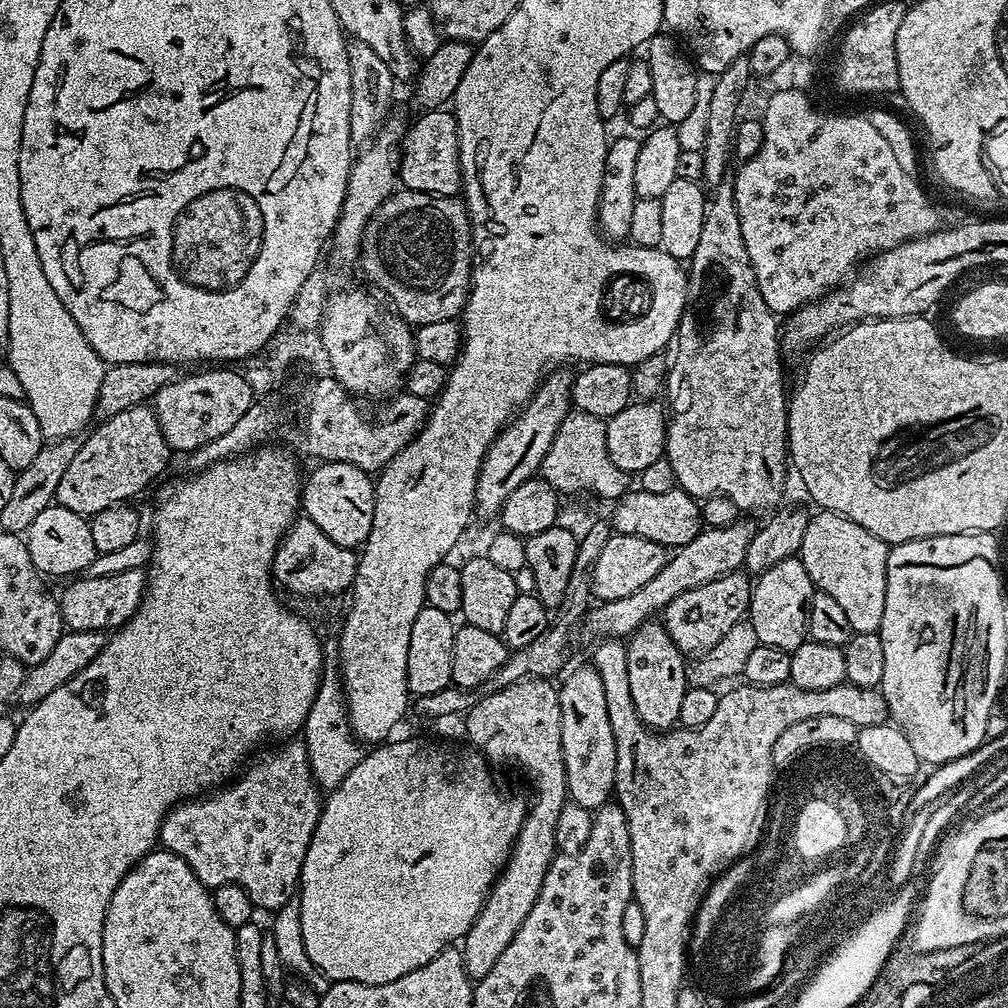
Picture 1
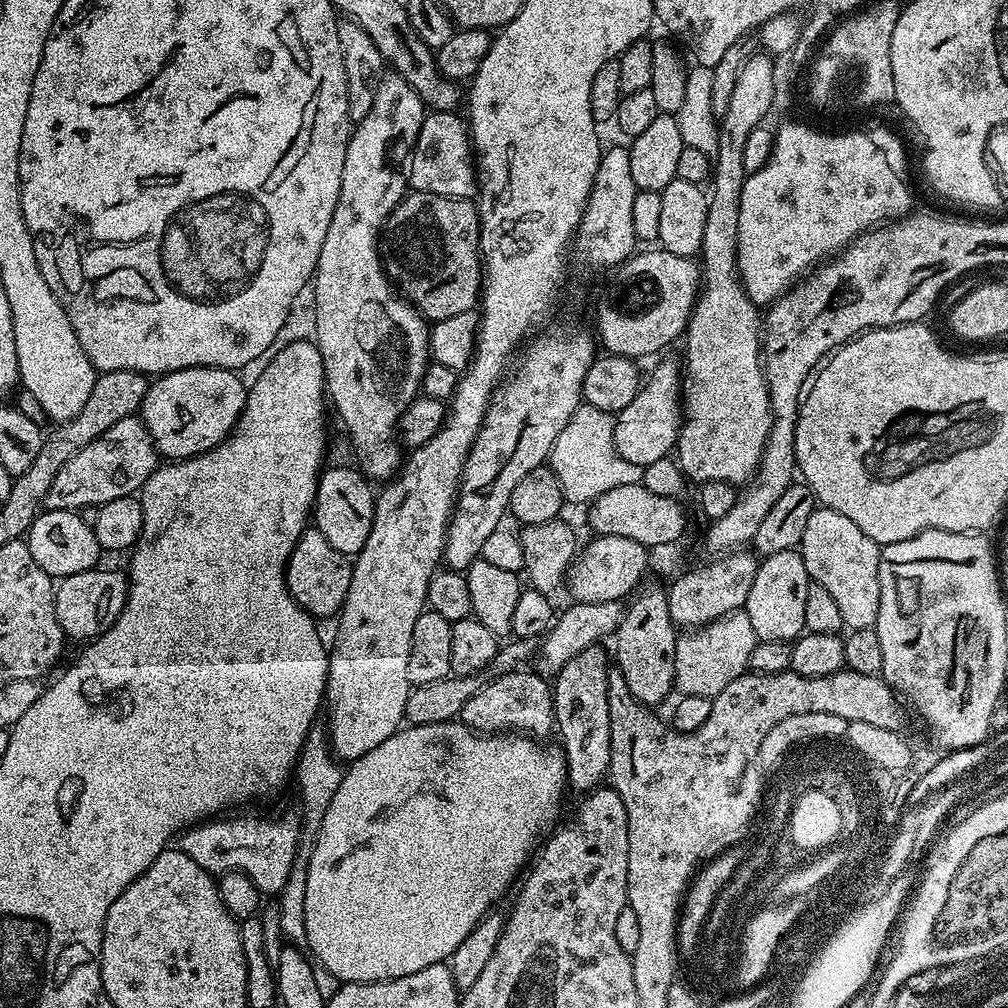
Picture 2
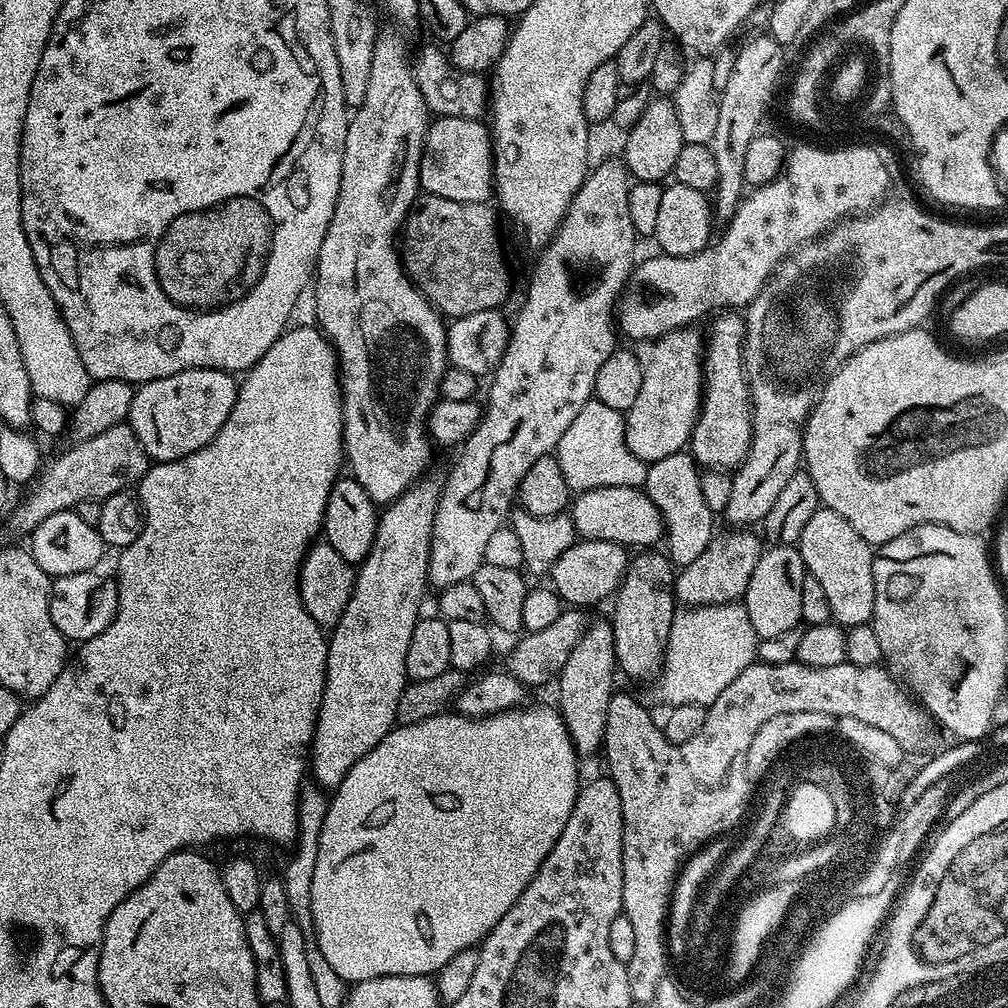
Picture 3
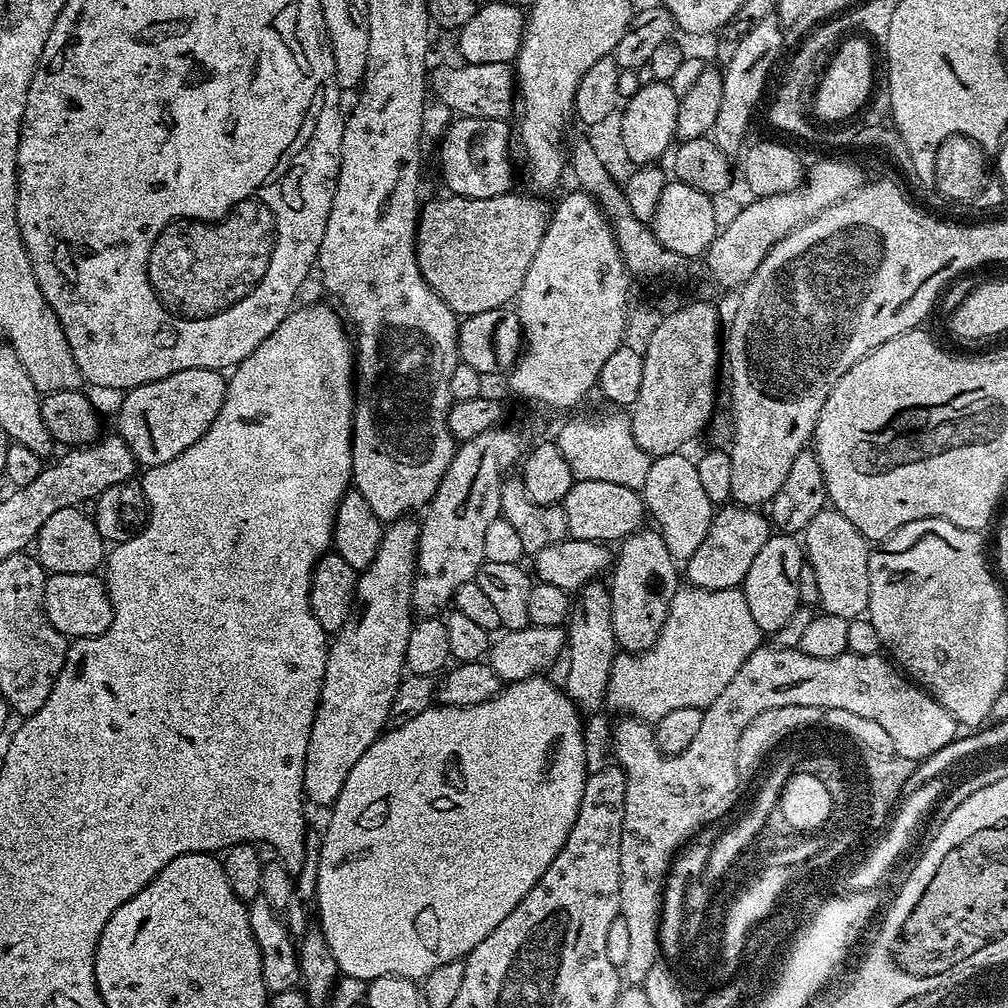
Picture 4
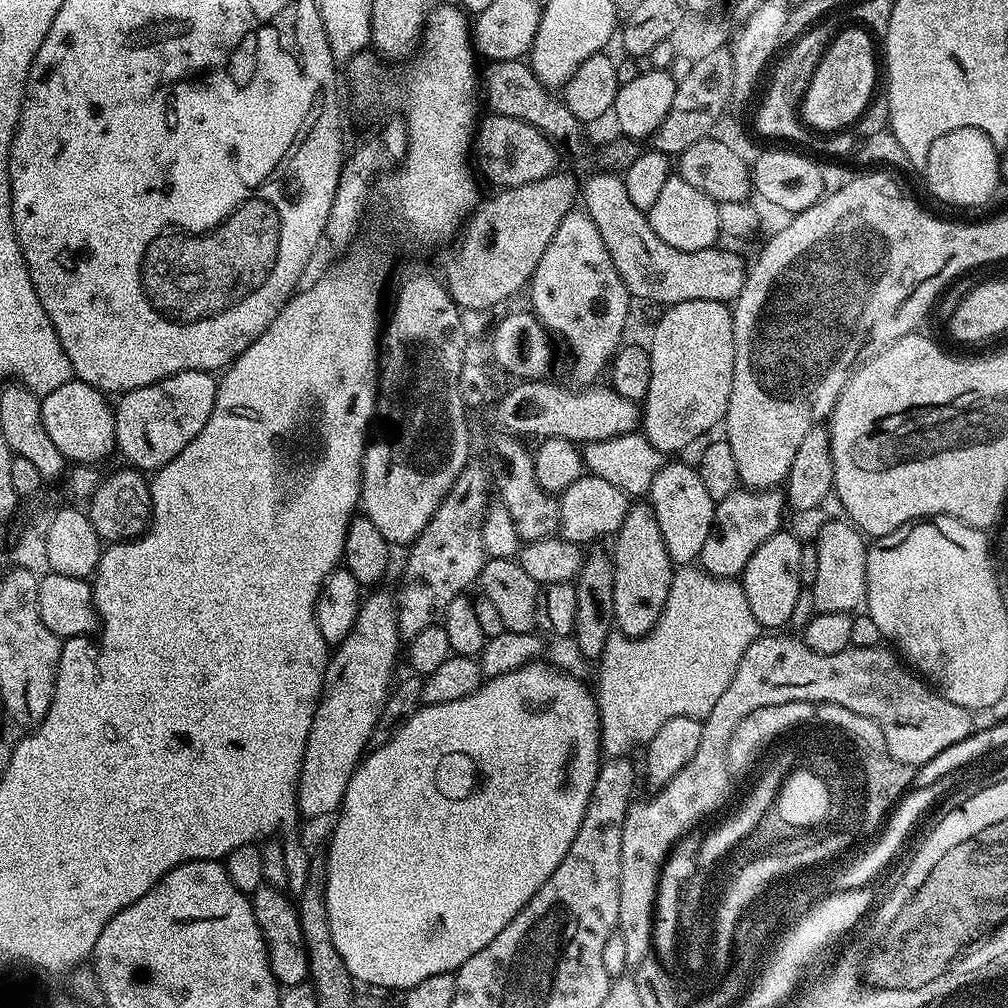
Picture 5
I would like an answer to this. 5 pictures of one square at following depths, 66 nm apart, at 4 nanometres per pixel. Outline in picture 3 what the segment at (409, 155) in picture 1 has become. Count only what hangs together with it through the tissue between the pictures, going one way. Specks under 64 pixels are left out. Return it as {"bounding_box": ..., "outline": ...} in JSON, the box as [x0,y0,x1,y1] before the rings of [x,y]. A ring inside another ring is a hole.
{"bounding_box":[420,116,494,204],"outline":[[[438,116],[429,123],[420,159],[420,186],[427,195],[482,204],[494,196],[492,133],[483,119]]]}

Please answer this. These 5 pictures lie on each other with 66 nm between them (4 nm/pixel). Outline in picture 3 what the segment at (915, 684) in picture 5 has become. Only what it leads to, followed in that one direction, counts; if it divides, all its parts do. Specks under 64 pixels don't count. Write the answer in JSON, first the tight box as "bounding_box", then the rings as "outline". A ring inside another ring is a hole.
{"bounding_box":[602,662,934,1005],"outline":[[[753,662],[718,694],[713,704],[707,705],[706,722],[702,730],[681,744],[669,744],[664,736],[664,729],[652,721],[652,716],[626,692],[613,691],[610,706],[606,710],[604,743],[602,757],[608,763],[607,775],[618,786],[618,798],[622,798],[622,915],[630,918],[634,929],[634,954],[626,965],[630,994],[637,1005],[651,1005],[656,999],[658,982],[666,978],[670,968],[666,925],[669,916],[669,904],[672,892],[685,861],[693,853],[699,853],[707,840],[728,832],[740,820],[744,812],[744,803],[748,800],[748,769],[744,767],[746,754],[754,734],[770,718],[778,714],[830,714],[833,718],[845,716],[858,718],[869,726],[878,726],[885,734],[890,734],[902,746],[906,753],[913,754],[932,736],[934,721],[924,705],[917,702],[902,687],[899,680],[888,671],[887,667],[854,666],[842,663],[838,666],[806,666],[799,662],[788,664],[766,664]]]}

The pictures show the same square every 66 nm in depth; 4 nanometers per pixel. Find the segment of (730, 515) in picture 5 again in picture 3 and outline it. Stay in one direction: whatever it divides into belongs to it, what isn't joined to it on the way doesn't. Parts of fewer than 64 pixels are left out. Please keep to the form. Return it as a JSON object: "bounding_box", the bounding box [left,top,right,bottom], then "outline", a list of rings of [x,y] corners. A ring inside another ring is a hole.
{"bounding_box":[676,530,762,608],"outline":[[[728,530],[713,535],[712,541],[694,558],[676,572],[676,599],[681,605],[697,608],[707,604],[731,604],[739,601],[750,586],[750,574],[758,566],[762,543],[752,530]]]}

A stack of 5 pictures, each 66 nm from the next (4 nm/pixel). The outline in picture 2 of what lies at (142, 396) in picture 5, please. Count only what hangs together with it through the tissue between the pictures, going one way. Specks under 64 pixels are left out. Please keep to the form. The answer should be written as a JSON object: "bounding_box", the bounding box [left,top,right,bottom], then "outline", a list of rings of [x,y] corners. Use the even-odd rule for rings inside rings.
{"bounding_box":[138,368,248,461],"outline":[[[183,368],[155,377],[138,413],[165,461],[188,460],[209,452],[232,433],[244,409],[248,388],[231,368]]]}

